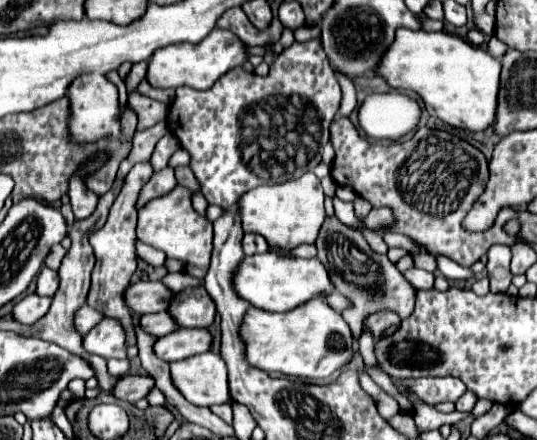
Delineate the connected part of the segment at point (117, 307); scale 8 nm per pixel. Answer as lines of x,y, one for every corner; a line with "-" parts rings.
150,162
134,164
134,168
126,174
122,190
110,208
108,222
104,224
104,228
100,228
90,238
90,244
92,244
94,254
96,254
96,266
92,270
92,286
90,286
86,304
98,308
98,312
102,312
104,318
114,318
122,324
122,328
126,332
126,346
136,344
136,332
134,332
134,324
132,324
132,314
130,314
130,310
126,310
126,304
122,302
122,290
130,284
130,278
138,266
138,252
136,252
138,206
136,204
140,198
140,190
144,188
144,184
152,176
152,172
154,172
154,168

